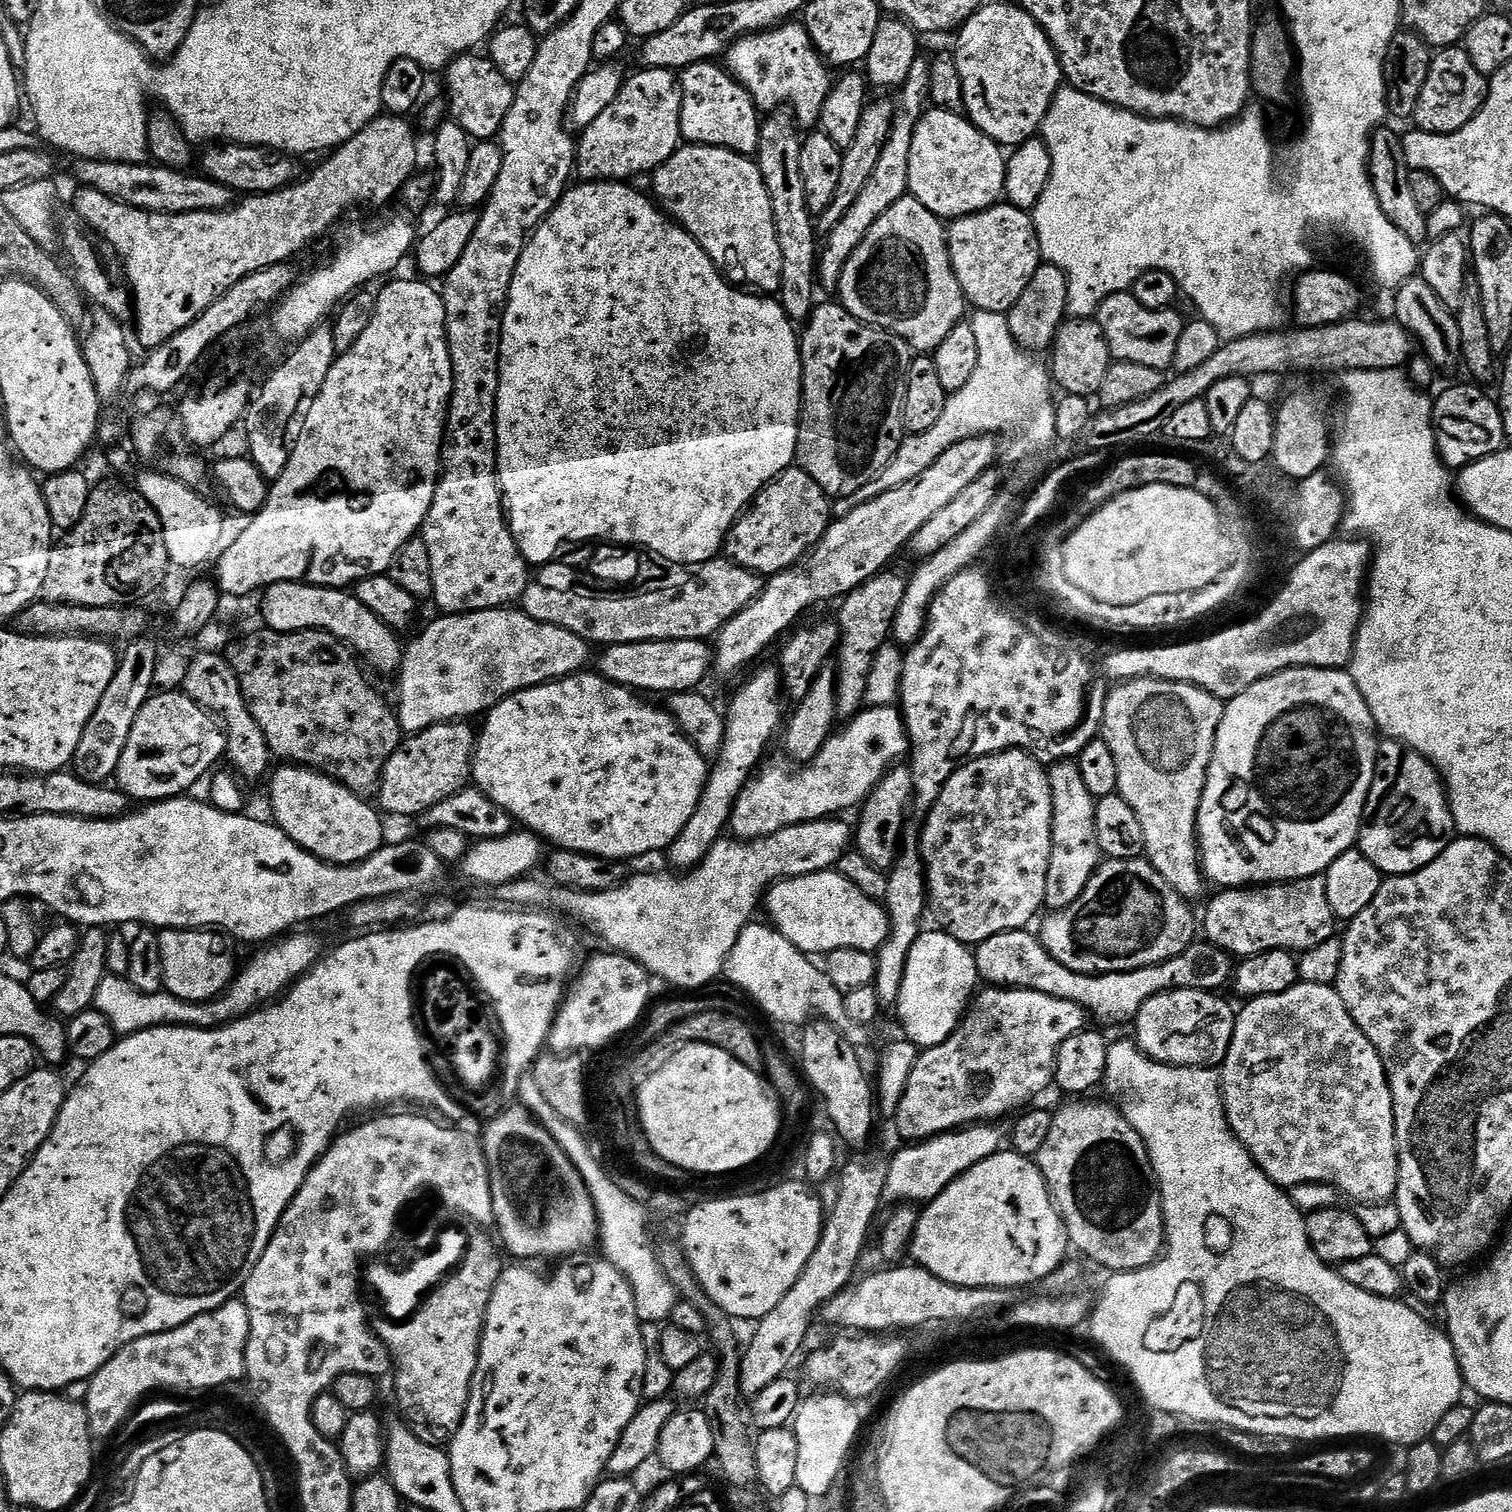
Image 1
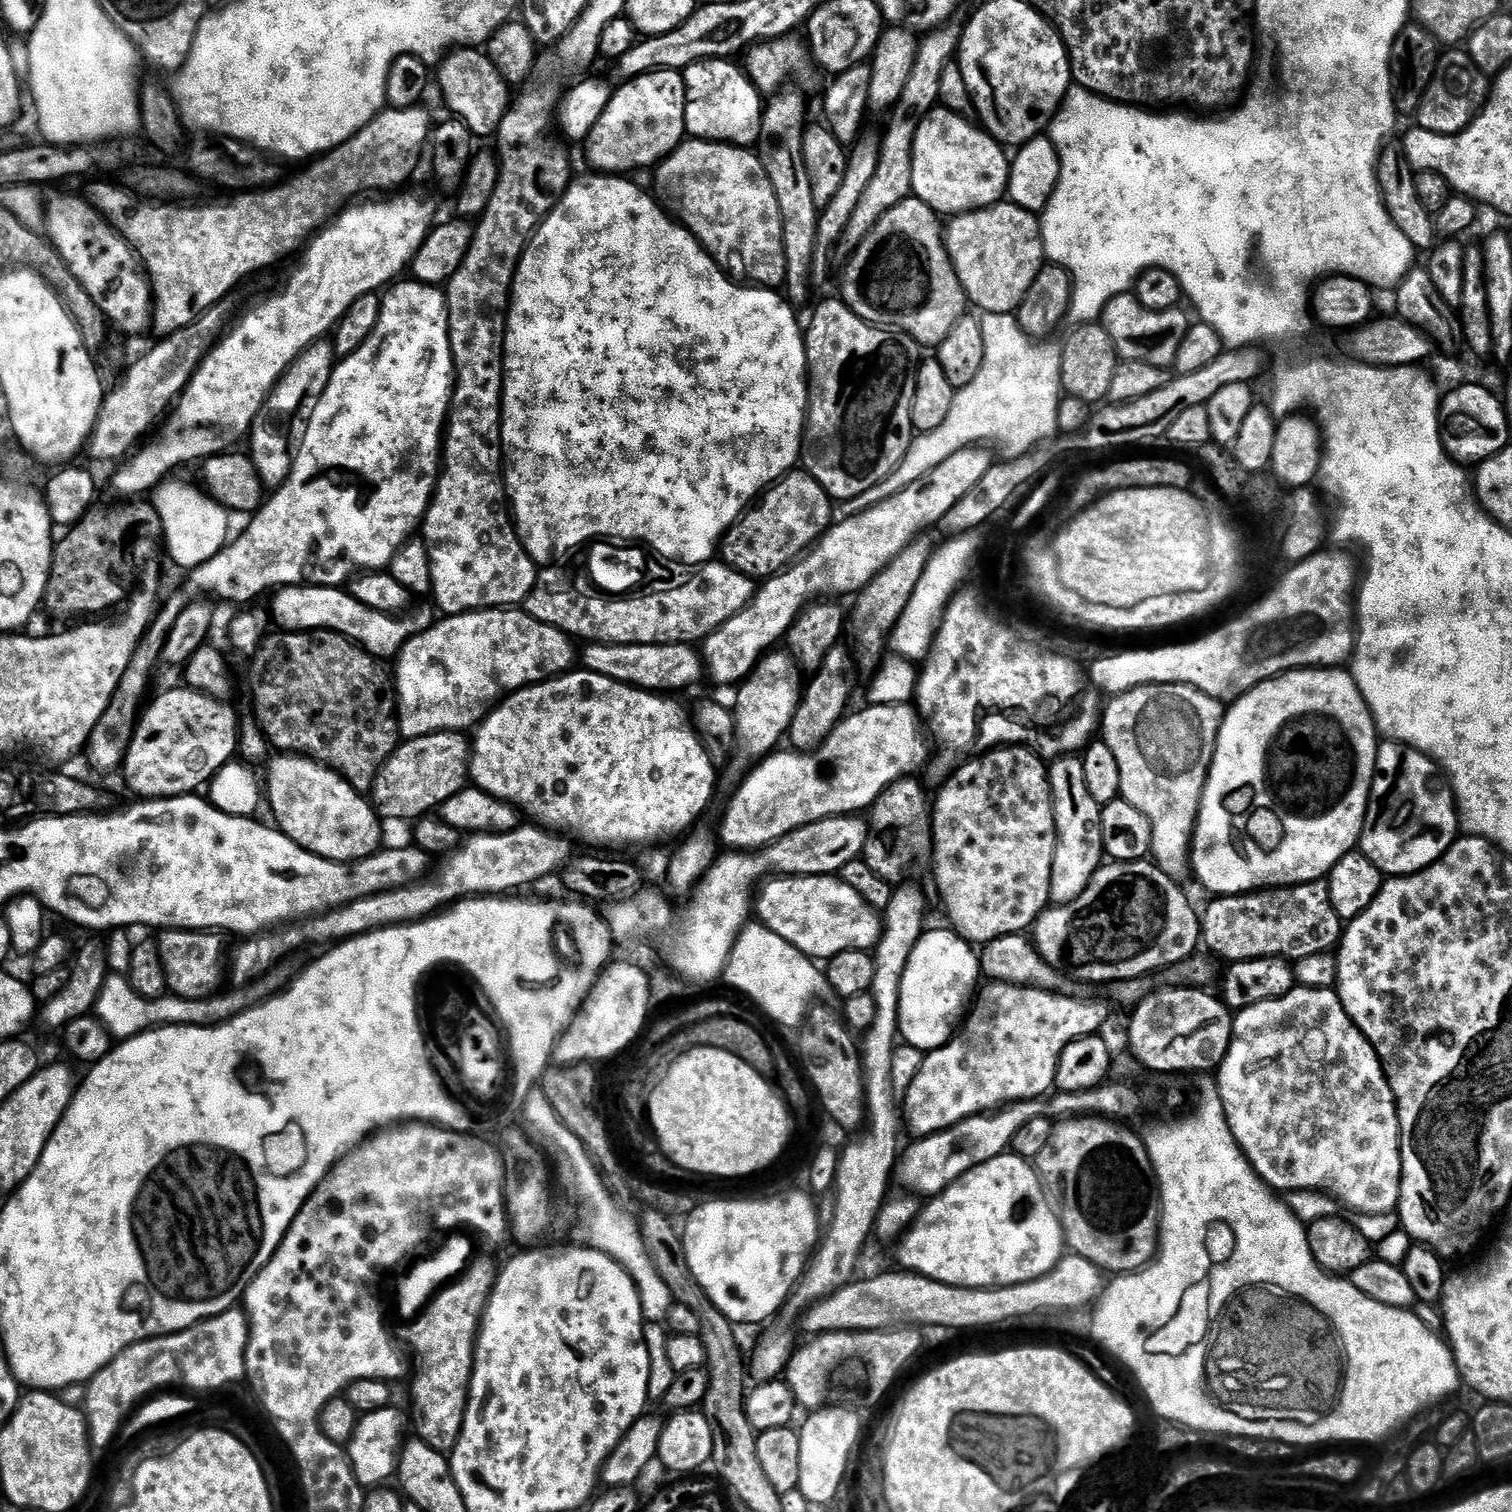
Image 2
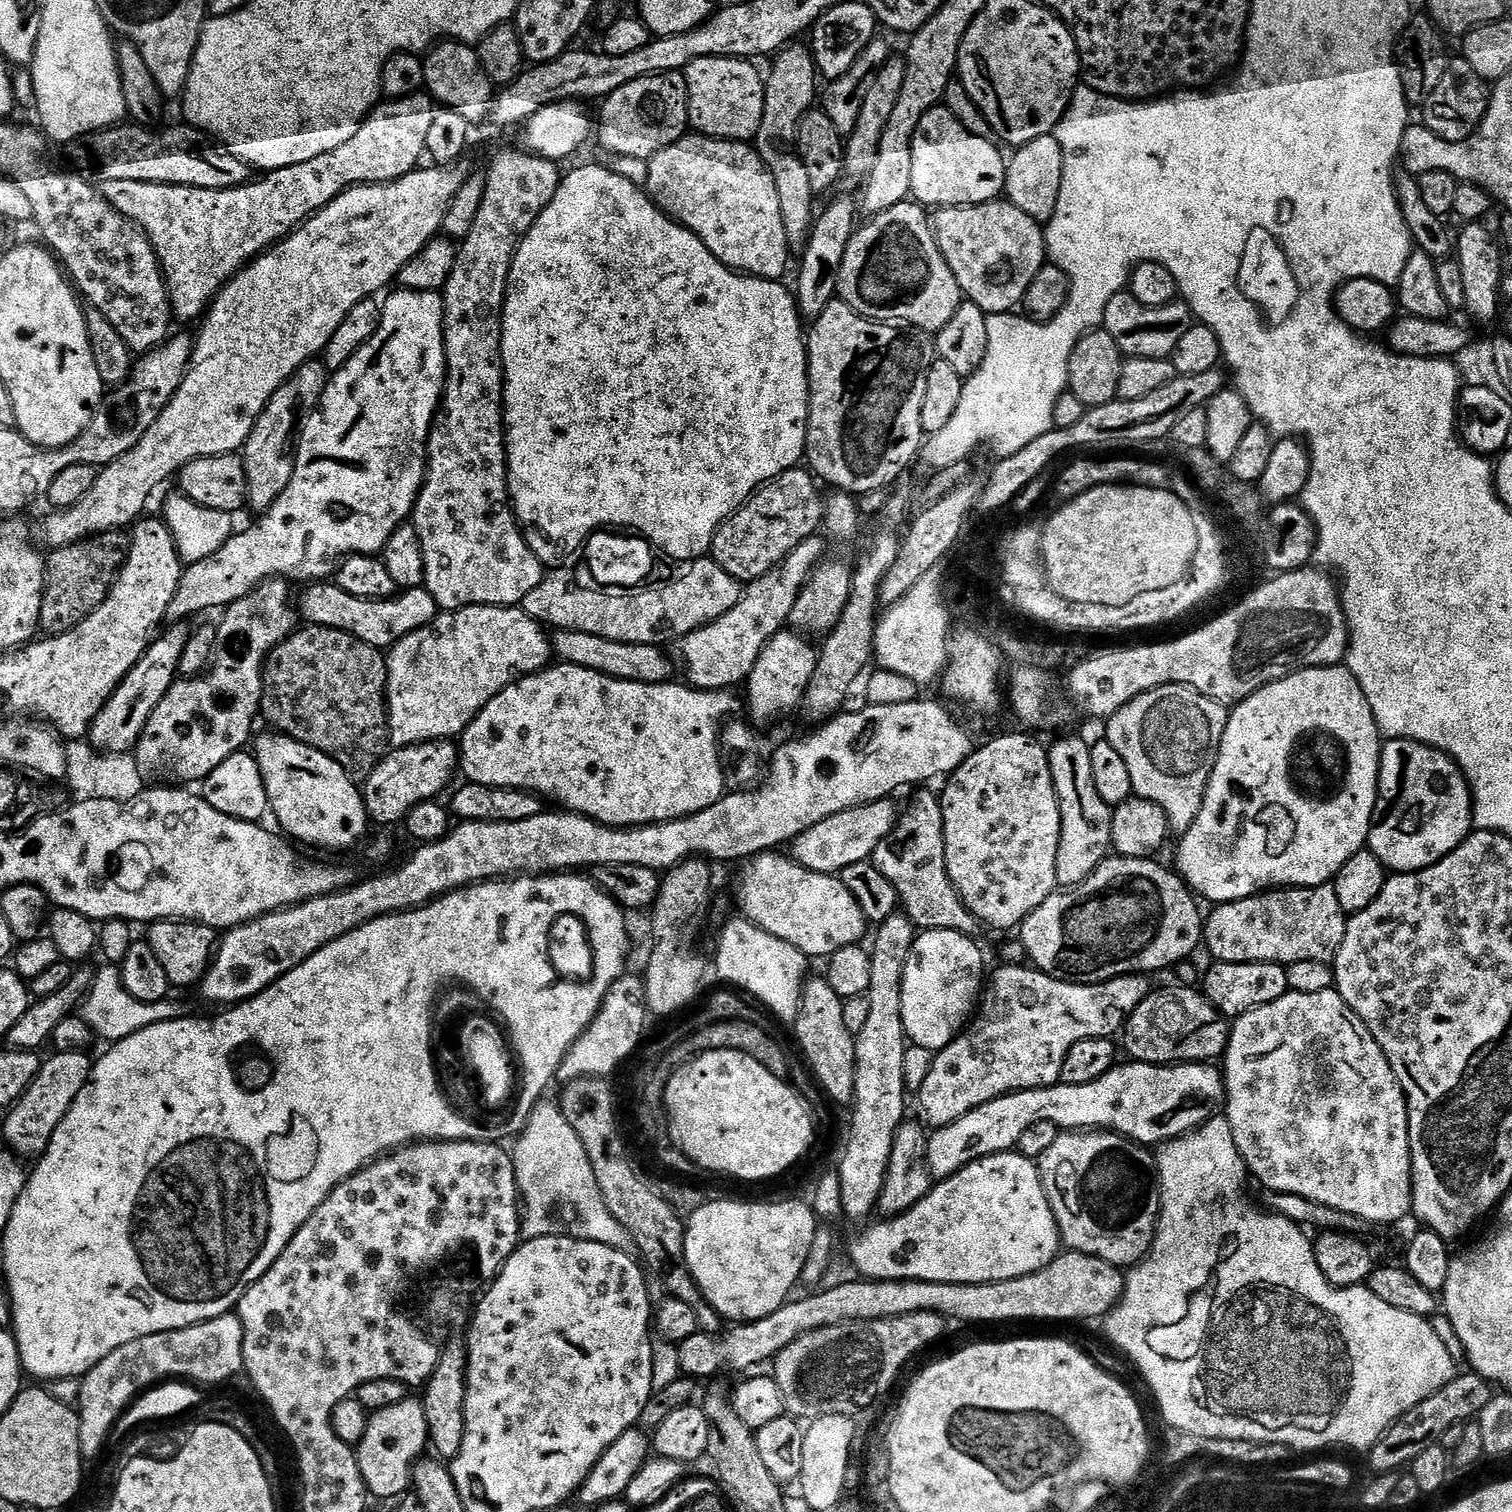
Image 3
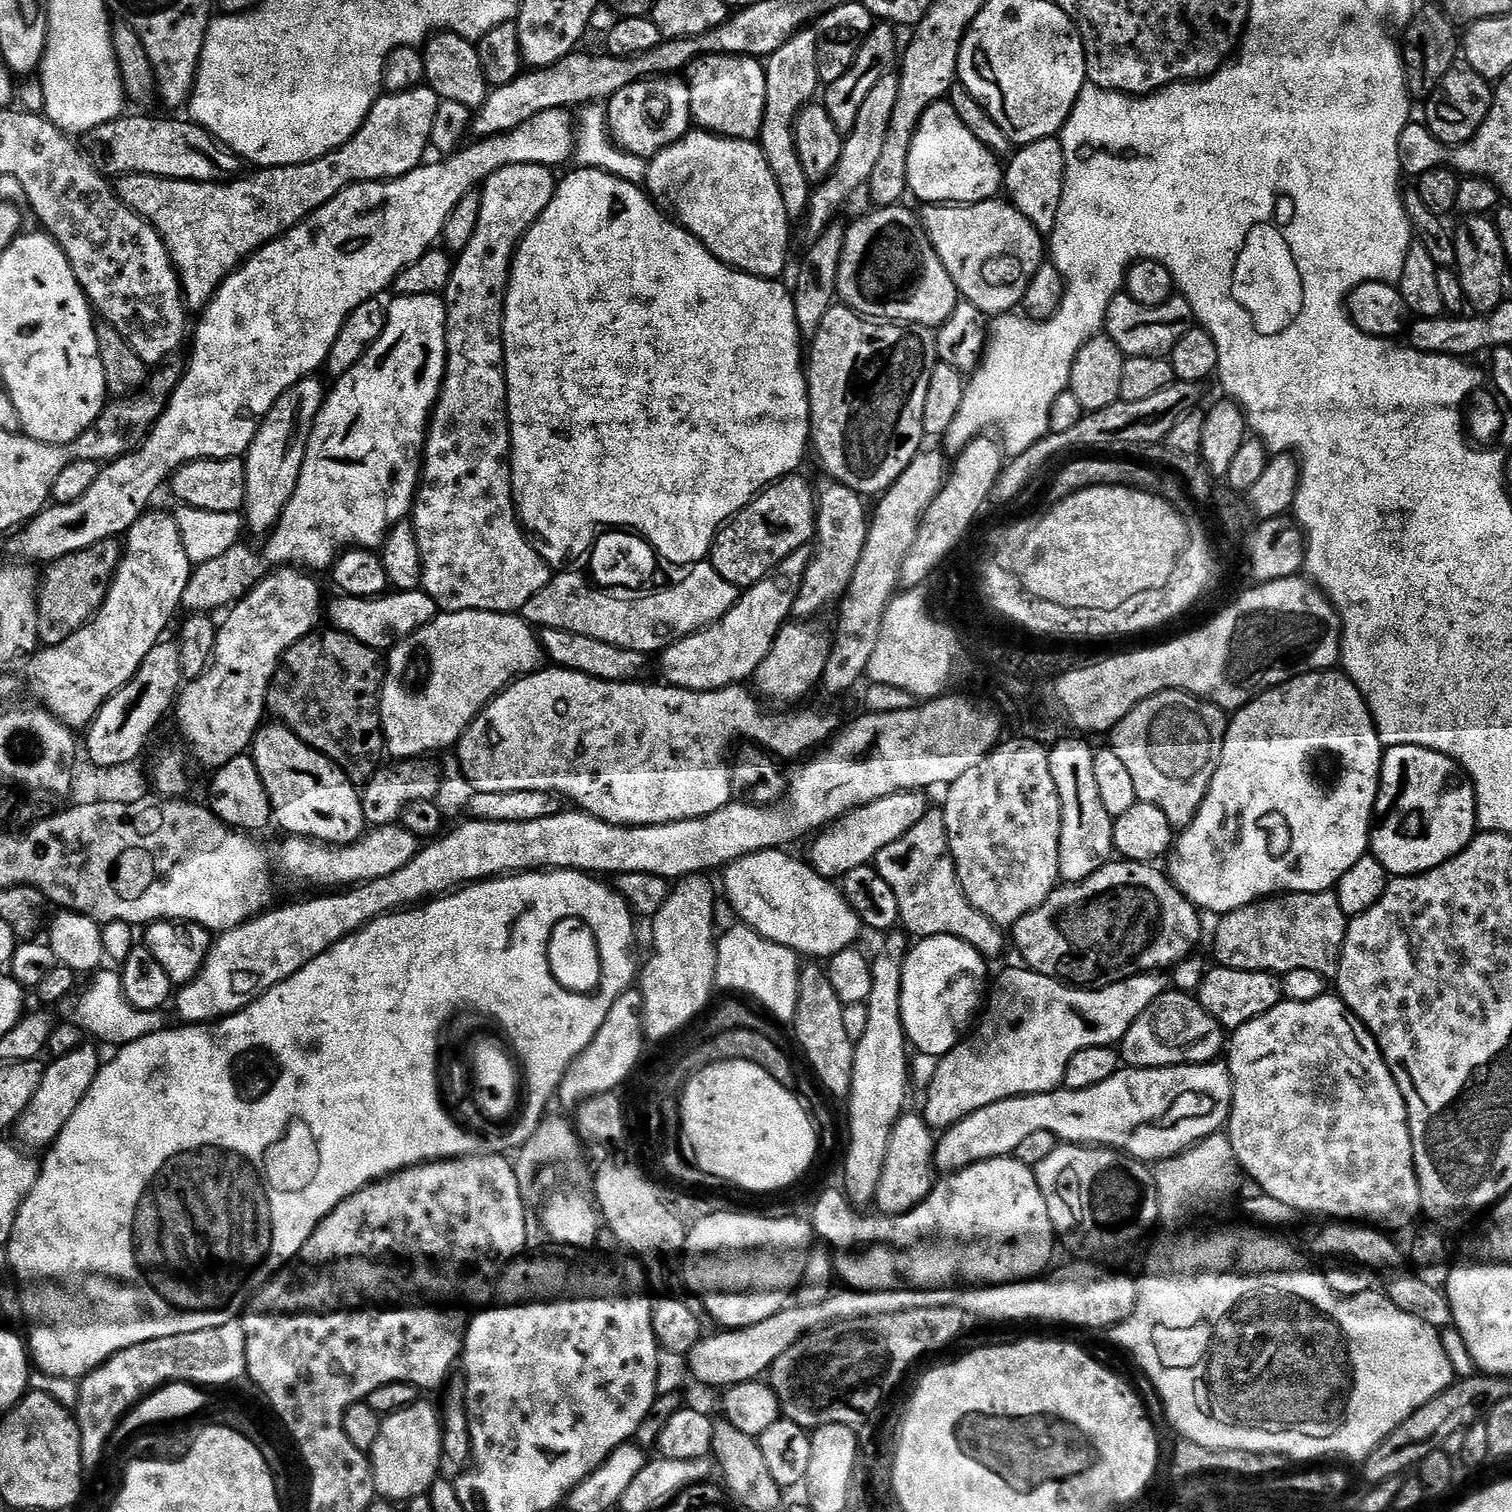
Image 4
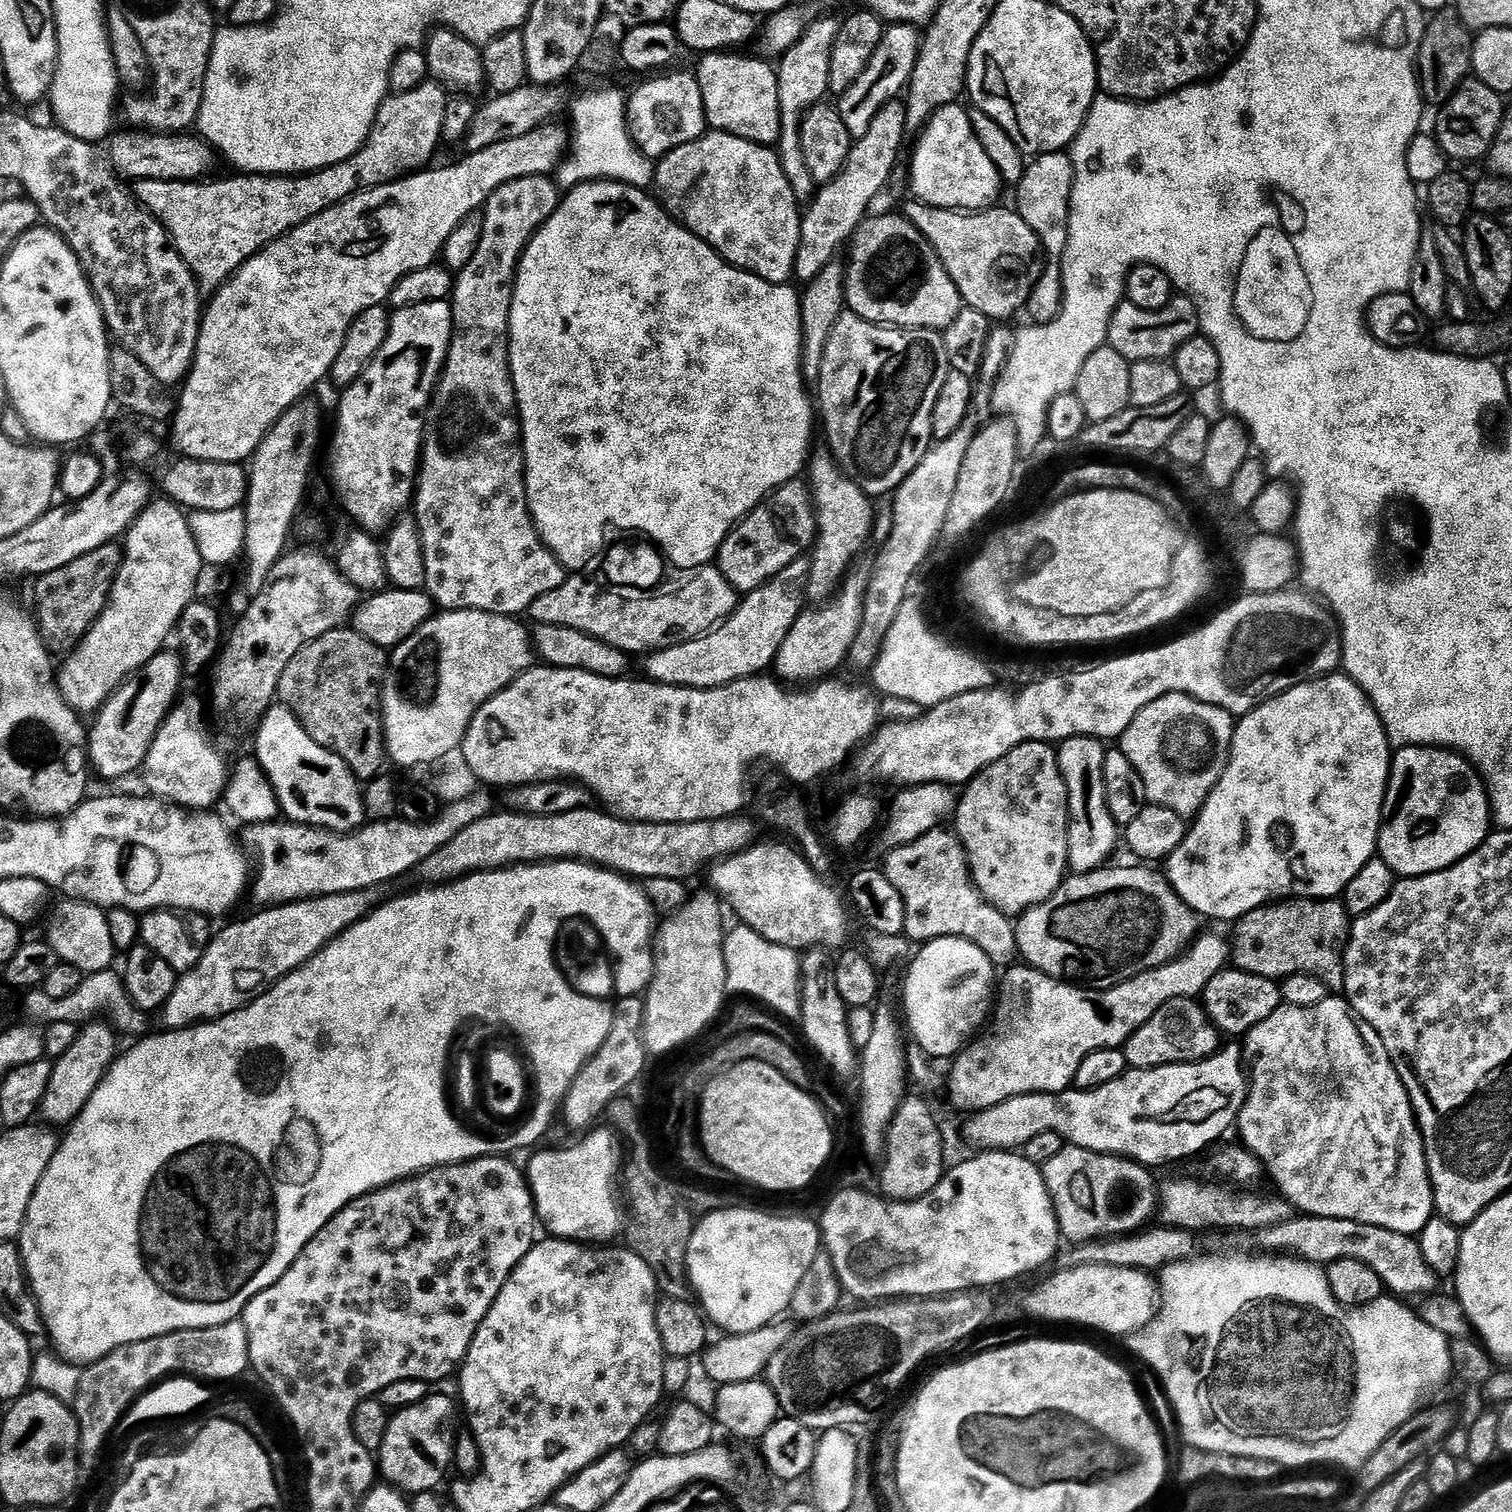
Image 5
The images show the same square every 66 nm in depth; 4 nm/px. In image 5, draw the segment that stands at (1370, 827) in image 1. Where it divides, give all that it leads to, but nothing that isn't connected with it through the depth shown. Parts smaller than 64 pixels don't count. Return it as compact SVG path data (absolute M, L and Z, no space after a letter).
M1404 746L1391 757L1388 794L1384 797L1386 819L1380 826L1378 856L1397 877L1425 876L1454 866L1466 854L1478 850L1490 834L1494 821L1488 789L1480 773L1459 752L1435 746Z

